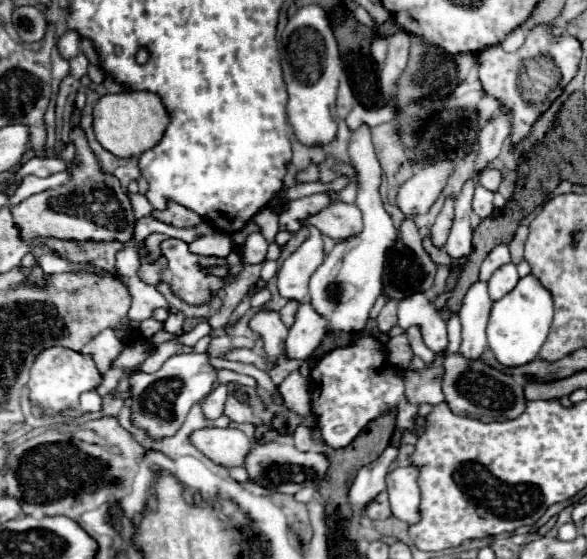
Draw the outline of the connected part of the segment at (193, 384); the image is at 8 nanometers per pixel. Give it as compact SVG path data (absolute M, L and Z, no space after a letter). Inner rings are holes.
M175 354L169 360L163 362L163 366L153 372L145 374L141 370L131 372L129 386L133 392L133 404L131 404L131 424L139 430L145 430L151 440L163 440L183 426L187 412L193 404L199 404L211 390L215 382L215 368L207 362L205 354ZM159 412L169 412L169 420L159 416Z

